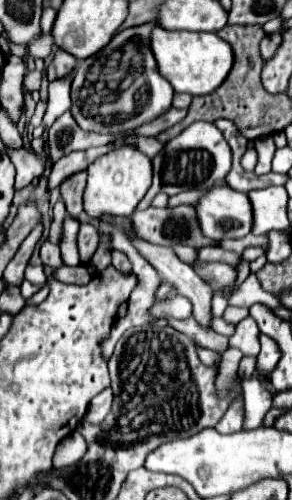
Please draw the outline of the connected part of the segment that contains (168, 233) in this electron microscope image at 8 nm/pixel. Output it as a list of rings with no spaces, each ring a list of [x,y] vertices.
[[[180,205],[174,209],[154,209],[148,207],[144,211],[134,211],[130,217],[132,233],[148,243],[174,247],[174,245],[190,245],[194,249],[214,245],[212,239],[204,239],[200,229],[196,229],[196,215],[192,213],[192,205]]]

